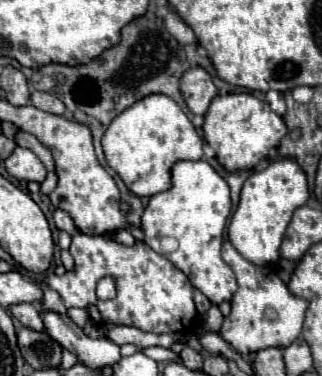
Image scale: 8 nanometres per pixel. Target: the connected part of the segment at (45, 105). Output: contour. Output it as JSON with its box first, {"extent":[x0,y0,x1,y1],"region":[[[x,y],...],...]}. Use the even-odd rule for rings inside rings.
{"extent":[30,90,66,114],"region":[[[34,90],[30,96],[30,104],[44,110],[44,112],[52,112],[52,114],[64,114],[64,110],[66,110],[64,102],[58,96],[48,94],[48,92],[36,92]]]}

